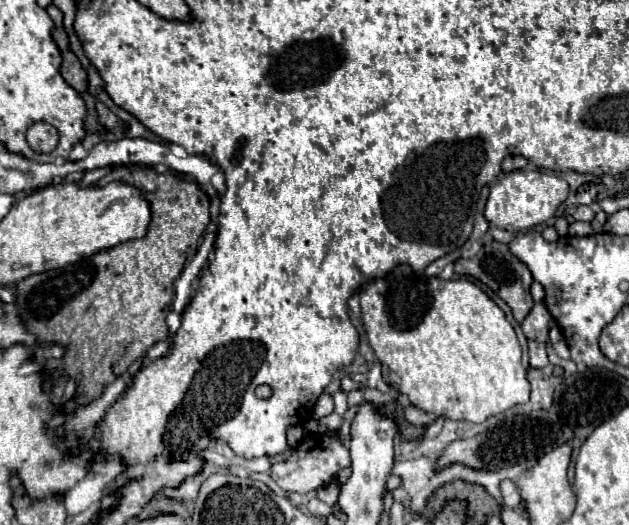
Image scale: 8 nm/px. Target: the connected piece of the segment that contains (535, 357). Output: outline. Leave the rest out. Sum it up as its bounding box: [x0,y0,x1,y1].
[528,340,548,368]

